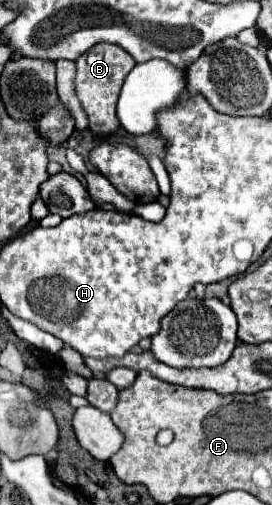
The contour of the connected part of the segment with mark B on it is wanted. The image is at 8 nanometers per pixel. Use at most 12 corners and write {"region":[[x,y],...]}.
{"region":[[98,43],[76,59],[90,131],[114,133],[116,101],[136,61]]}

